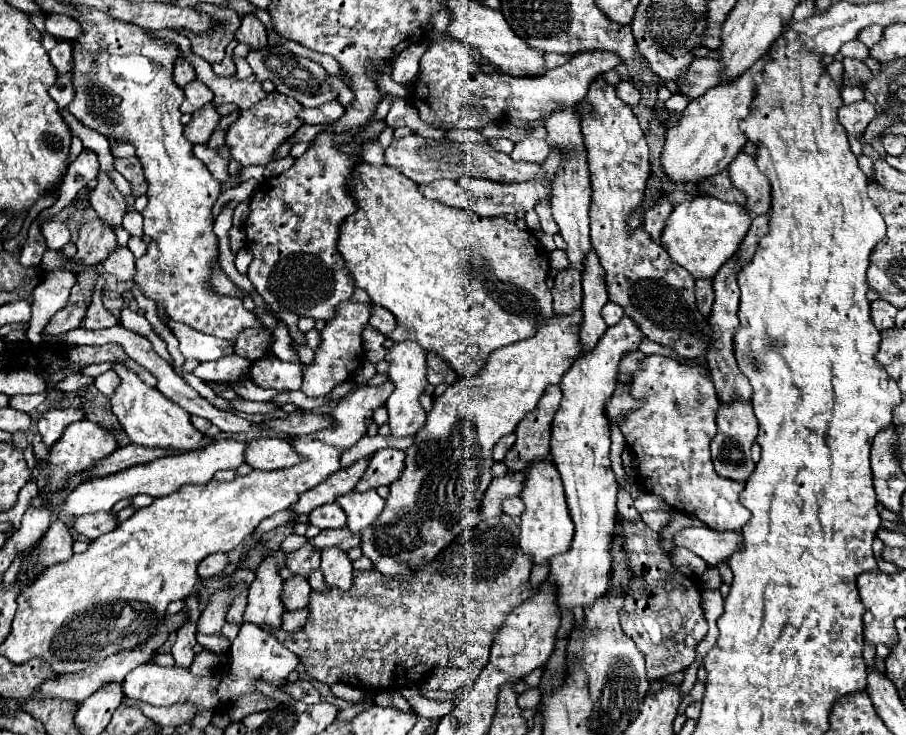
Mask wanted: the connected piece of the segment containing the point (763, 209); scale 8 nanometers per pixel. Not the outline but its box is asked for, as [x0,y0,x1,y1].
[729,153,771,215]

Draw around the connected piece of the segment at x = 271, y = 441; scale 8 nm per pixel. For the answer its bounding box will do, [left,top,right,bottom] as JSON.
[245,438,303,471]

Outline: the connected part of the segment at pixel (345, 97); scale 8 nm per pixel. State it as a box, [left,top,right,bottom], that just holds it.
[329,77,355,107]

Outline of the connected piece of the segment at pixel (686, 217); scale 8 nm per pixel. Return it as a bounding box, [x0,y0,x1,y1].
[663,195,751,279]

